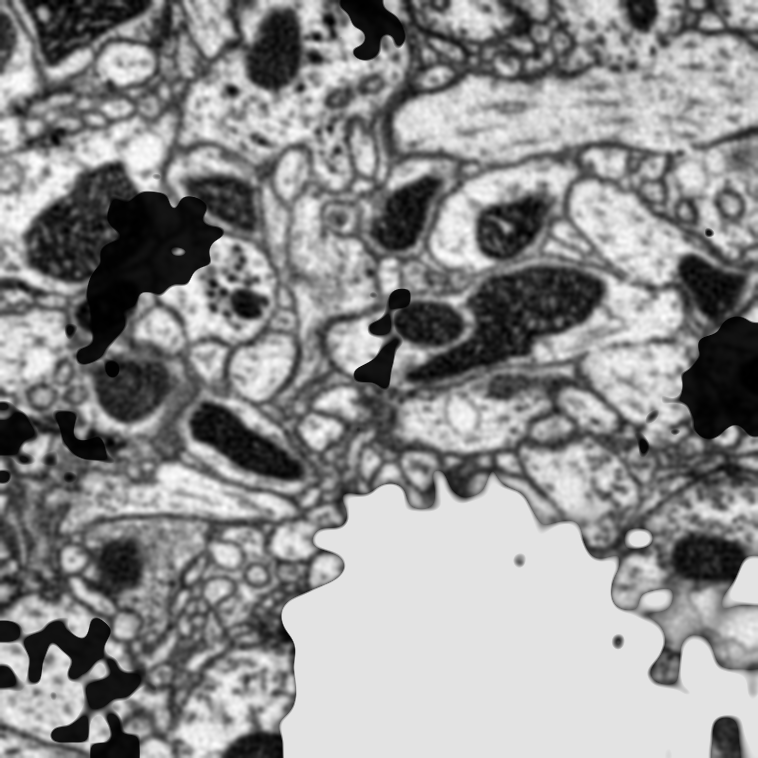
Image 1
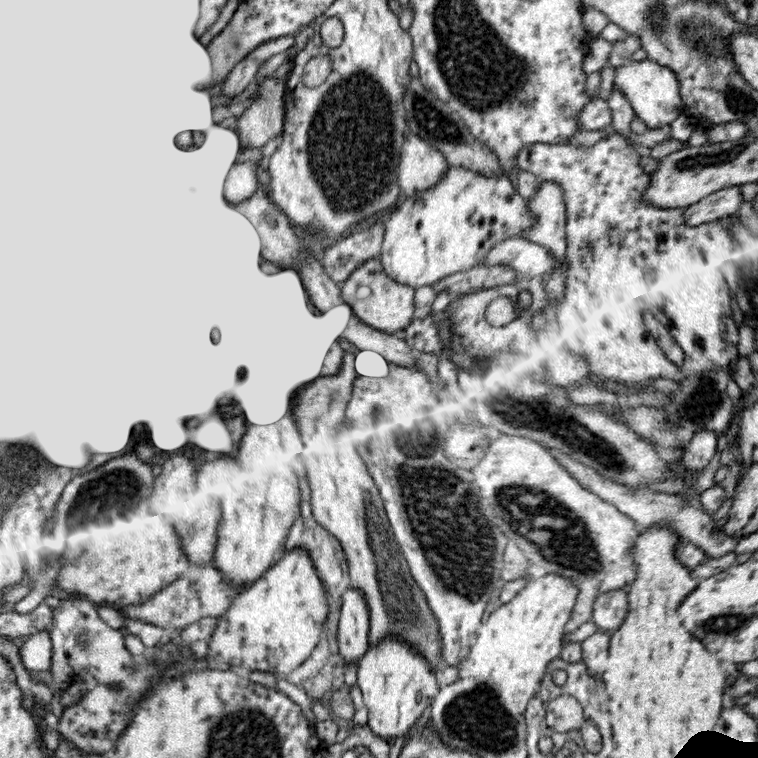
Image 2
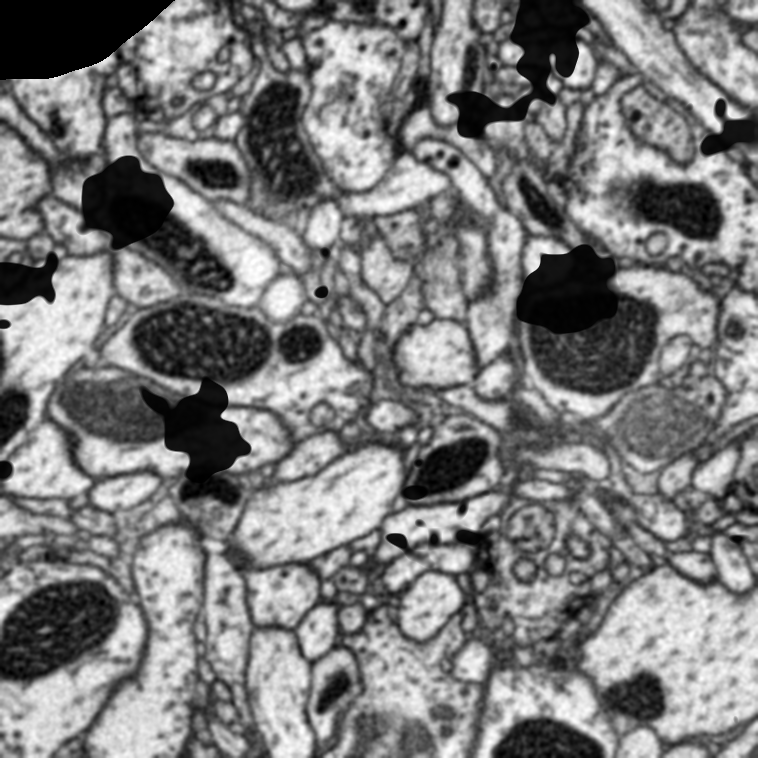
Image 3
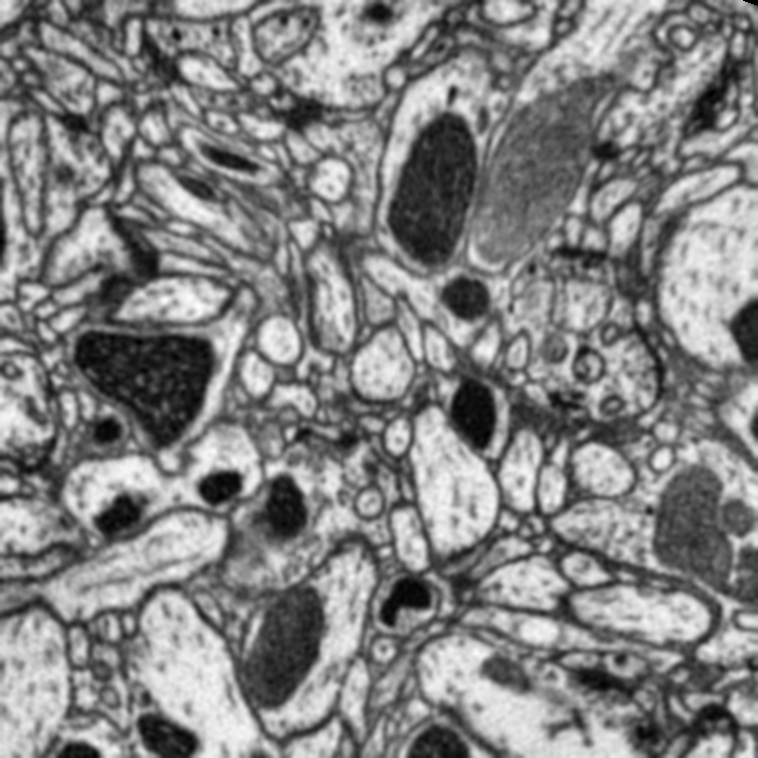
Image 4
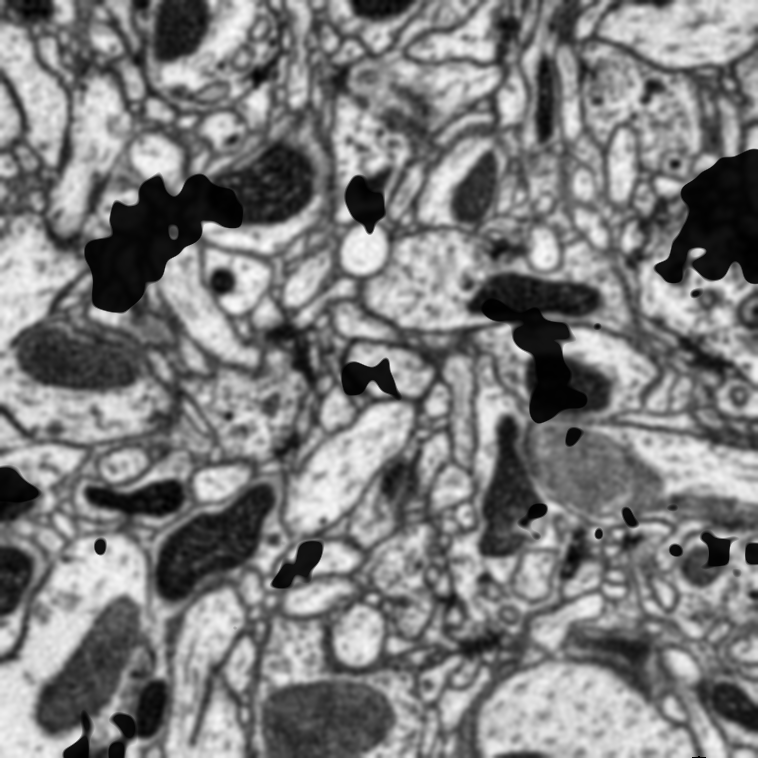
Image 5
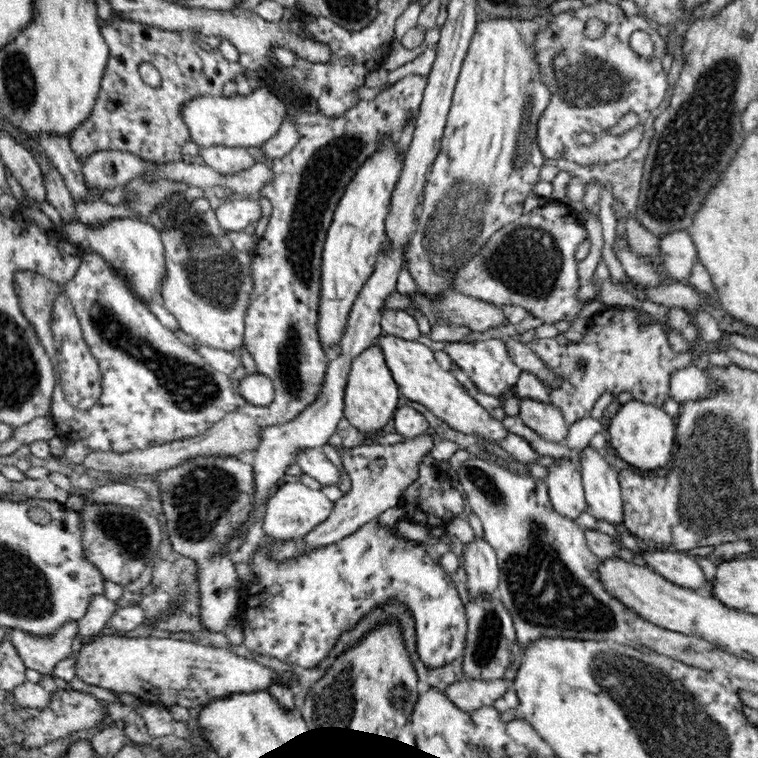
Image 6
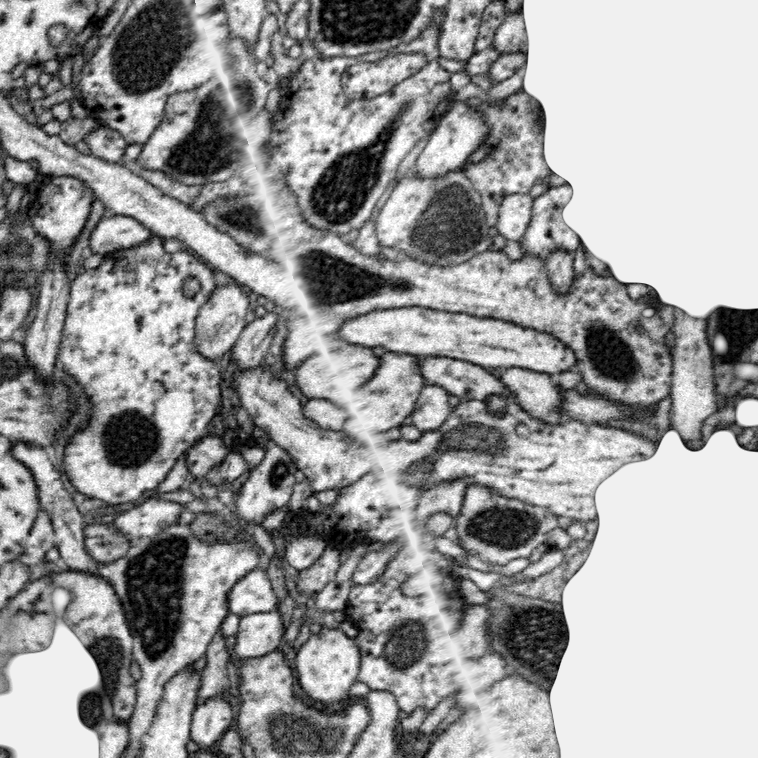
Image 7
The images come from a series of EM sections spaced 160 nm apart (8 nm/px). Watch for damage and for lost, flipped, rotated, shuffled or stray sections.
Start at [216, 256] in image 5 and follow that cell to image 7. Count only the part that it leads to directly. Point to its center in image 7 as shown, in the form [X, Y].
[222, 319]

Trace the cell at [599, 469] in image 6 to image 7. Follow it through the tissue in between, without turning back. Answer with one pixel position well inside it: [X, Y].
[257, 635]

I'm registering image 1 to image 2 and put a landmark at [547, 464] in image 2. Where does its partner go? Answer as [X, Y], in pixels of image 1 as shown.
[470, 214]

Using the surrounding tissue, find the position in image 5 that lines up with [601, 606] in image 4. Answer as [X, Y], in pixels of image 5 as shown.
[218, 664]

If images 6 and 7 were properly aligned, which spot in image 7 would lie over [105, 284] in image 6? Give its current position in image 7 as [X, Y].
[453, 90]

